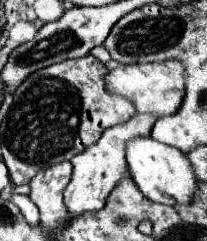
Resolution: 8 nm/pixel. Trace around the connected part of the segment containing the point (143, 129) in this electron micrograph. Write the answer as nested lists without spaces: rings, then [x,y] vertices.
[[[134,114],[128,122],[108,128],[96,144],[92,144],[90,148],[86,148],[84,152],[80,152],[78,156],[72,158],[74,172],[72,172],[70,184],[66,186],[66,192],[64,192],[64,204],[72,216],[78,216],[84,212],[98,212],[100,208],[104,208],[104,202],[106,202],[110,190],[128,172],[126,154],[124,154],[126,140],[134,138],[134,136],[148,136],[154,120],[156,120],[156,116],[152,116],[152,114]]]

